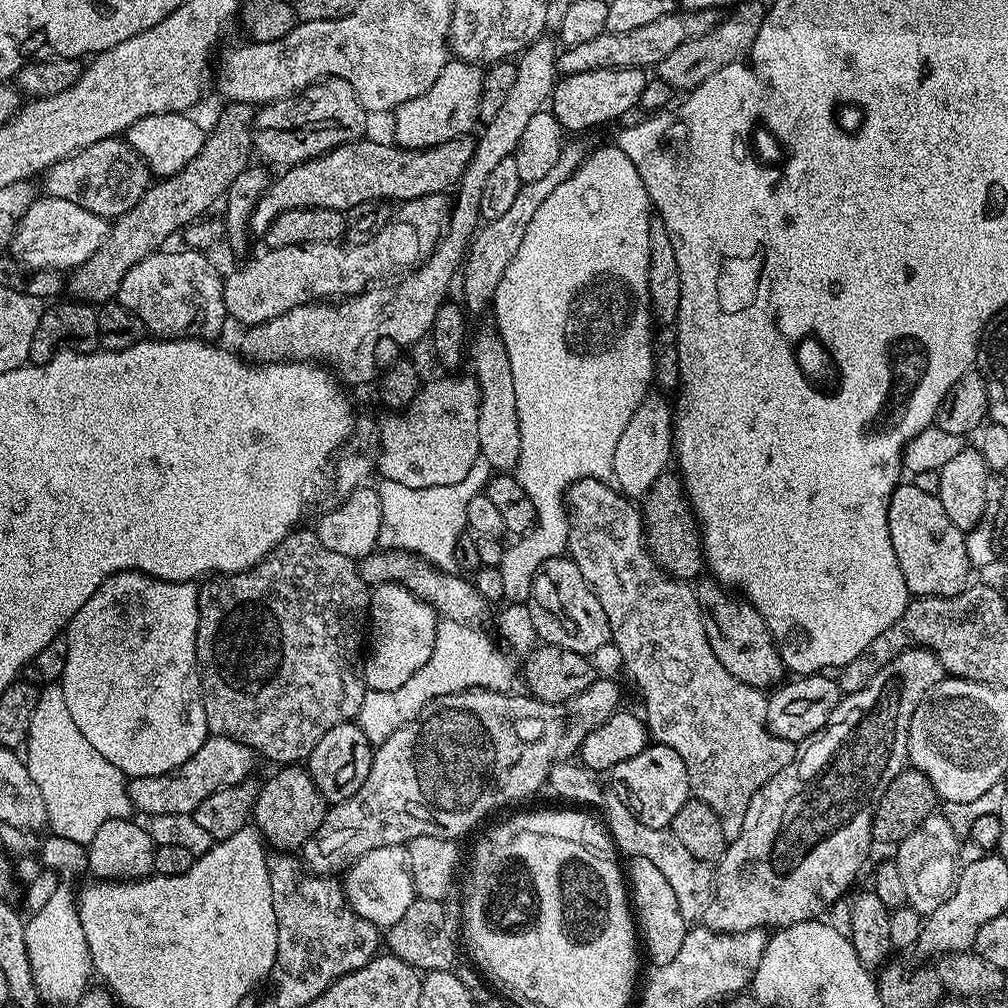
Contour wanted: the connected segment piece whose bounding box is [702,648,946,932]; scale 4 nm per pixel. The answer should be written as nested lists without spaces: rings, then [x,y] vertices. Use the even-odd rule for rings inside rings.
[[[911,648],[902,654],[898,654],[898,658],[886,662],[886,666],[882,666],[882,670],[878,670],[878,674],[874,674],[874,678],[865,688],[860,692],[851,693],[847,697],[846,704],[849,704],[852,709],[841,720],[839,718],[833,719],[823,732],[807,741],[803,745],[802,751],[797,755],[796,760],[790,762],[790,766],[778,770],[778,774],[774,774],[774,778],[770,778],[770,782],[766,782],[766,786],[762,786],[762,790],[758,790],[758,794],[752,796],[752,801],[746,810],[746,818],[742,822],[742,830],[738,834],[738,838],[734,838],[729,843],[727,850],[724,852],[724,857],[715,865],[712,900],[708,903],[708,909],[704,911],[702,917],[703,923],[707,927],[713,928],[716,932],[749,932],[755,928],[769,928],[772,930],[788,928],[792,924],[801,924],[804,920],[817,919],[821,915],[819,912],[824,907],[823,912],[844,896],[843,892],[855,882],[856,875],[863,870],[864,863],[868,860],[868,851],[874,848],[872,815],[876,809],[876,803],[882,798],[886,786],[890,786],[892,779],[898,773],[903,772],[906,767],[910,718],[927,692],[934,685],[943,682],[945,678],[946,673],[942,662],[937,658],[935,652],[930,651],[930,649]]]

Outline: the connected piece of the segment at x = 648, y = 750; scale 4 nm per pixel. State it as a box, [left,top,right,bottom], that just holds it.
[610,743,692,828]

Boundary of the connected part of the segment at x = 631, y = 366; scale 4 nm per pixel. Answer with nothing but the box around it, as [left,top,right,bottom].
[490,146,656,604]

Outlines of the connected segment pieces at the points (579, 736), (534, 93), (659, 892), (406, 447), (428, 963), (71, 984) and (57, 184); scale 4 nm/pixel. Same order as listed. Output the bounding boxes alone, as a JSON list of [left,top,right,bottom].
[[303,678,621,877],[239,39,558,385],[626,856,690,966],[378,376,480,487],[386,900,462,973],[24,886,94,1005],[43,136,150,218]]

